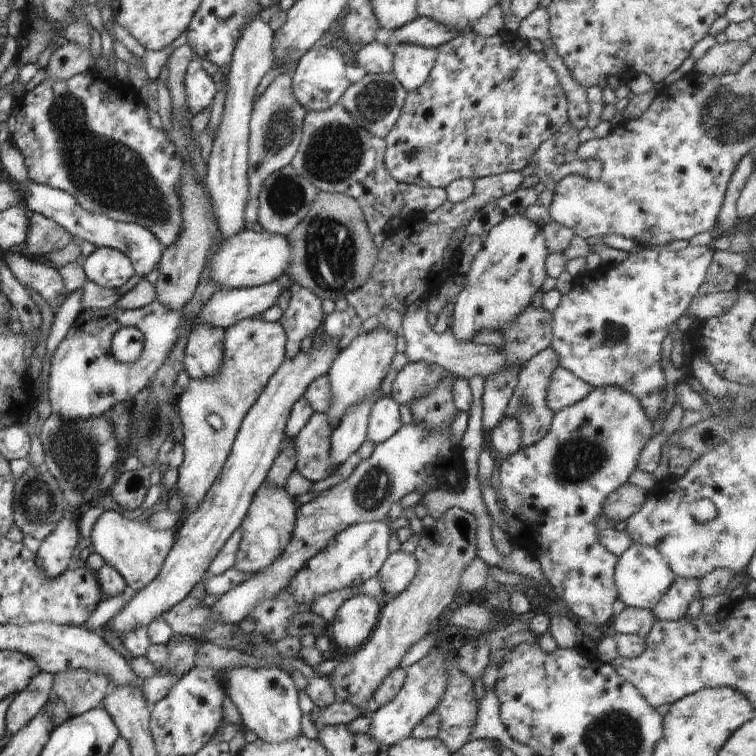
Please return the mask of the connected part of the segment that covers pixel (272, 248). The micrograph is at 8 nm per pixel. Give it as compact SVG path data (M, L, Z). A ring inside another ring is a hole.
M245 228L227 241L220 241L218 250L209 263L209 271L211 277L223 288L257 287L275 281L286 272L291 261L291 252L290 243L284 235Z

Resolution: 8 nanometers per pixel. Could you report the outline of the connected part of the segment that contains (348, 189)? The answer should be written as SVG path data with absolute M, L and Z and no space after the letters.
M341 102L321 111L307 111L303 122L303 133L296 154L290 166L296 174L309 180L318 191L330 194L340 193L352 197L362 209L374 246L379 250L386 233L384 226L394 217L398 217L403 207L403 193L398 190L399 182L388 174L384 164L385 140L375 137L348 114Z

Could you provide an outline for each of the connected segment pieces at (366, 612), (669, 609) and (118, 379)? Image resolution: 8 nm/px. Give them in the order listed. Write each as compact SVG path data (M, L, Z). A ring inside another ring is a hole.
M354 594L336 611L332 624L332 636L338 646L346 650L358 650L367 642L379 619L381 606L376 598Z
M675 577L666 594L651 611L656 619L677 621L687 617L686 611L692 601L701 598L699 579Z
M156 299L139 309L124 310L116 305L107 309L82 309L51 357L48 374L48 396L52 414L68 422L84 422L89 418L102 417L114 405L121 403L123 400L126 402L126 400L134 399L138 392L152 382L155 372L161 367L172 346L176 343L184 321L181 311L168 310ZM122 327L134 327L143 334L143 347L140 356L130 364L120 362L111 353L112 337Z

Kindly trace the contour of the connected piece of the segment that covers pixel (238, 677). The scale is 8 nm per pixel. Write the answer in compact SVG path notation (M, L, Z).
M233 667L225 670L223 689L239 710L243 727L252 730L257 738L269 743L280 743L302 735L302 710L298 705L298 691L292 676L280 667Z

